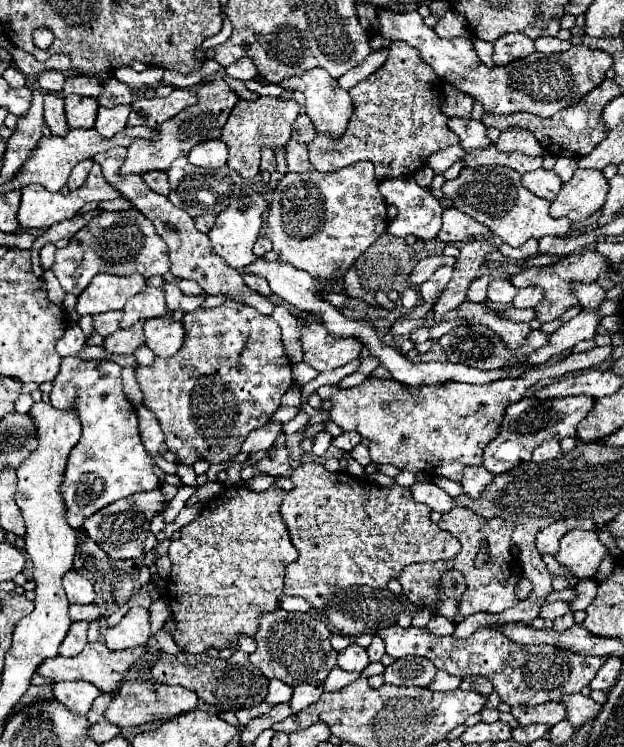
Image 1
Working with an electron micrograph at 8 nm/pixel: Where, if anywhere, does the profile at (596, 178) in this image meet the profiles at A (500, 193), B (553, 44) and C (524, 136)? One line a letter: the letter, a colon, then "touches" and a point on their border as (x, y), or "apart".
A: touches (558, 217)
B: apart
C: apart

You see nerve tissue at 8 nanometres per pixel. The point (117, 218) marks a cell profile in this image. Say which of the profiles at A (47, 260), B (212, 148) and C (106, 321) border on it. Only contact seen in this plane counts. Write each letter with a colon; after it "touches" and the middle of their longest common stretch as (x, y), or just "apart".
A: touches (54, 259)
B: apart
C: apart

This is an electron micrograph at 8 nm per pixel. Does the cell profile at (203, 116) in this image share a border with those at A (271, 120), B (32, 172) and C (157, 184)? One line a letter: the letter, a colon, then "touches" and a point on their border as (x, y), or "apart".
A: touches (227, 118)
B: touches (144, 140)
C: touches (153, 170)

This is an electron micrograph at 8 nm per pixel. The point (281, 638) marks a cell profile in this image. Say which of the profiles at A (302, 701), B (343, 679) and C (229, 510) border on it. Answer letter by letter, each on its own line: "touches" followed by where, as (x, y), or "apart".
A: touches (308, 683)
B: touches (329, 672)
C: touches (263, 616)

